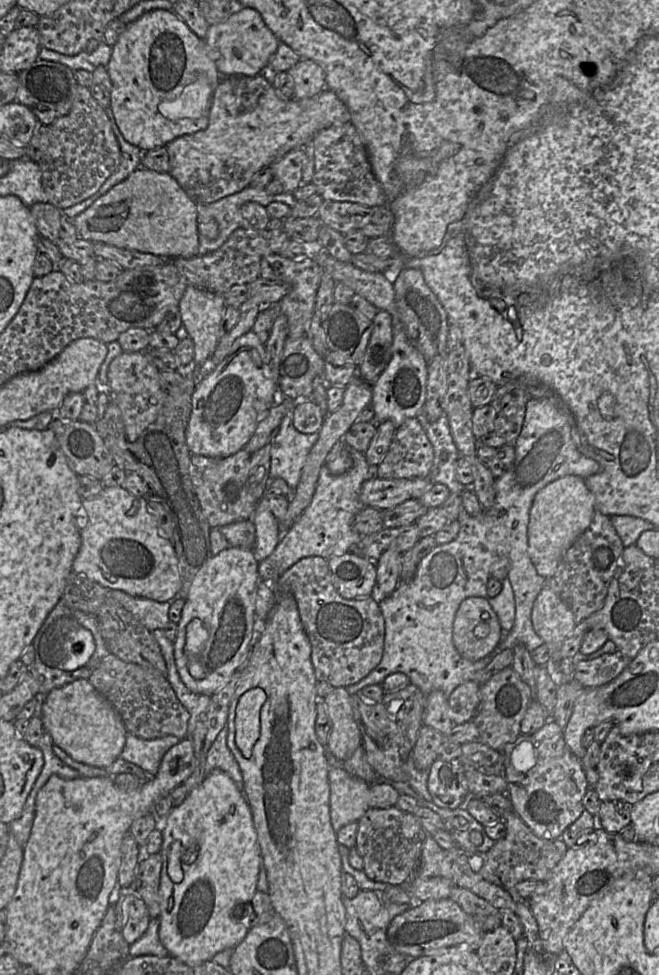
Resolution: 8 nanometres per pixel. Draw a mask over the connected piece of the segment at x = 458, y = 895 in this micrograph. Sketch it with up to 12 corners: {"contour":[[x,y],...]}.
{"contour":[[454,886],[449,899],[483,932],[502,926],[500,910]]}

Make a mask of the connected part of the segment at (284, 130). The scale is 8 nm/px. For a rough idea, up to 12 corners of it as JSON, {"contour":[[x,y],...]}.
{"contour":[[222,76],[205,129],[165,145],[197,204],[350,121],[329,88],[285,99]]}

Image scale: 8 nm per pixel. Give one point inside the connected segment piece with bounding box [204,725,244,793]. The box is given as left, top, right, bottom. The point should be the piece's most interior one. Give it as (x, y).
(219, 756)

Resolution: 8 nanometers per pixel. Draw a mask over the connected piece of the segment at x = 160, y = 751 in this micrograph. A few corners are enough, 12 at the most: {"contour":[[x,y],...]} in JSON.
{"contour":[[128,733],[120,758],[154,776],[173,735],[148,740]]}

